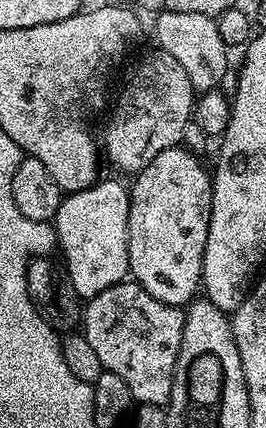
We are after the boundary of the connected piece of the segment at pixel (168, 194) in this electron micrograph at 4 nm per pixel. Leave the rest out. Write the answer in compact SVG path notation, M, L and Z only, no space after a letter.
M183 146L162 150L162 154L158 154L158 158L154 158L154 162L150 162L150 166L146 166L141 172L135 173L133 180L136 181L130 184L130 191L128 193L128 197L130 198L130 218L128 219L128 270L131 279L135 281L135 283L140 284L142 290L146 290L146 294L158 298L158 302L169 304L175 308L191 304L194 297L202 288L204 251L206 250L206 238L208 237L210 214L212 213L212 178L209 169L204 169L204 162L201 157L189 152L188 149Z

